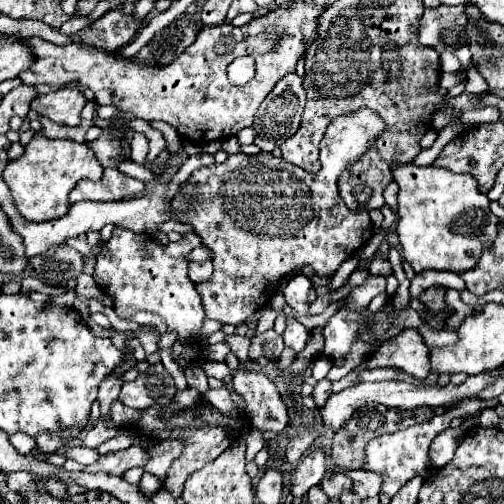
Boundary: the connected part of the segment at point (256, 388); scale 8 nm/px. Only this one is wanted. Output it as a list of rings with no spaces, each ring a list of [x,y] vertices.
[[[239,369],[233,377],[233,389],[245,399],[245,415],[253,427],[275,433],[285,429],[285,403],[277,387],[263,373]]]

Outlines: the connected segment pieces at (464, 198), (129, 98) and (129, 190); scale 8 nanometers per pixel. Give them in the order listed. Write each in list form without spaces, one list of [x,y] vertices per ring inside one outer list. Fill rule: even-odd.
[[[405,163],[393,167],[393,179],[399,185],[397,235],[401,255],[417,273],[425,269],[465,273],[479,263],[483,251],[493,251],[499,217],[491,213],[487,195],[479,191],[471,175]]]
[[[291,3],[289,7],[277,7],[269,15],[253,19],[249,25],[235,27],[231,23],[221,23],[215,27],[201,27],[197,33],[197,39],[169,65],[147,65],[133,57],[123,57],[119,53],[103,51],[97,47],[89,47],[83,43],[71,43],[71,45],[53,45],[49,41],[43,41],[39,37],[29,37],[29,47],[37,51],[37,63],[25,75],[19,75],[25,85],[37,85],[45,83],[51,87],[65,87],[73,81],[89,87],[95,93],[95,99],[99,105],[115,105],[119,111],[123,111],[127,119],[139,117],[145,121],[167,121],[171,123],[181,137],[185,137],[191,143],[205,145],[213,139],[227,139],[237,135],[241,129],[253,125],[253,115],[271,91],[273,83],[281,79],[287,73],[295,71],[297,59],[305,53],[305,47],[313,41],[313,35],[317,33],[317,15],[321,13],[321,7],[313,7],[309,3]],[[241,55],[253,55],[255,57],[255,77],[245,85],[231,85],[227,77],[227,65],[241,57]]]
[[[109,167],[107,169],[107,181],[99,181],[99,183],[91,183],[91,185],[85,185],[85,183],[79,183],[69,199],[71,201],[79,201],[81,199],[95,199],[95,201],[121,201],[121,199],[129,199],[129,197],[135,197],[139,195],[141,191],[145,189],[145,185],[137,179],[131,179],[129,175]]]

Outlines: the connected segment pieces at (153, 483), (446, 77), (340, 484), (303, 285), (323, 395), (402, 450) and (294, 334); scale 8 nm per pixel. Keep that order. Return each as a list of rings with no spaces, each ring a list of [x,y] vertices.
[[[145,472],[140,480],[139,487],[140,490],[150,498],[163,487],[163,484],[159,481],[159,479],[157,479],[157,477]]]
[[[461,70],[452,73],[441,73],[439,85],[441,88],[449,90],[451,87],[461,82]]]
[[[331,473],[321,481],[321,489],[325,491],[327,497],[337,497],[339,499],[343,493],[353,493],[353,483],[343,473],[337,473],[337,475]]]
[[[297,275],[293,279],[287,281],[283,293],[285,293],[285,301],[287,305],[291,305],[299,315],[309,315],[309,289],[311,289],[311,279],[305,275]]]
[[[323,379],[323,381],[319,381],[317,385],[315,385],[315,389],[313,389],[313,399],[315,399],[315,403],[317,403],[317,407],[321,407],[321,403],[325,403],[325,399],[331,395],[331,383],[327,381],[327,379]]]
[[[465,399],[465,403],[455,403],[453,407],[449,407],[449,411],[445,415],[435,415],[433,419],[425,421],[425,423],[419,423],[419,425],[413,425],[413,427],[407,427],[403,431],[395,431],[395,433],[387,433],[387,435],[381,435],[377,439],[371,439],[371,443],[365,447],[365,467],[367,471],[377,471],[383,475],[383,487],[381,487],[381,493],[393,497],[403,483],[407,483],[411,477],[415,475],[421,475],[423,479],[429,477],[429,473],[433,471],[433,465],[429,463],[429,457],[427,457],[427,449],[429,449],[429,443],[435,439],[437,433],[445,431],[449,427],[449,423],[455,419],[455,417],[469,417],[469,415],[479,415],[481,409],[485,407],[497,407],[497,399],[491,399],[491,401],[483,401],[483,399]]]
[[[287,317],[287,329],[283,333],[283,339],[285,339],[285,345],[293,347],[297,353],[305,347],[307,343],[307,337],[309,337],[309,331],[305,325],[301,325],[295,317]]]

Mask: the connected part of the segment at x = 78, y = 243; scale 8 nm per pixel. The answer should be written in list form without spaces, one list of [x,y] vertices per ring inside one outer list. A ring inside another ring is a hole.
[[[80,235],[79,237],[68,239],[65,244],[69,247],[77,249],[81,255],[89,255],[89,253],[91,253],[91,245],[87,243],[86,235]]]

